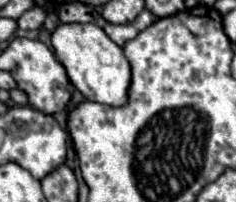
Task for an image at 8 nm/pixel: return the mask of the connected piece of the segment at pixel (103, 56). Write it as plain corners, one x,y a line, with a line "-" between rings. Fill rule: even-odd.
67,23
59,25
51,35
51,45
57,59
65,65
71,83
83,93
85,99
123,107
127,105
127,89
131,85
131,67
123,49
113,43
105,31
95,23

